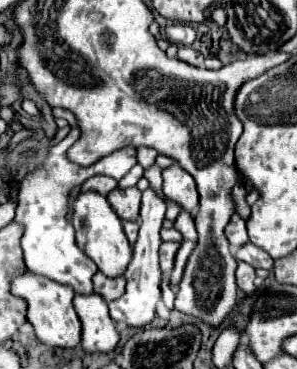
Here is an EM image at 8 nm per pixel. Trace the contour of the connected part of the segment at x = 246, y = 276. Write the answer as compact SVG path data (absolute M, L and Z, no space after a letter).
M239 261L239 267L237 267L237 285L241 287L241 291L245 291L245 293L251 295L255 291L253 281L255 281L255 269L249 267L247 263Z

